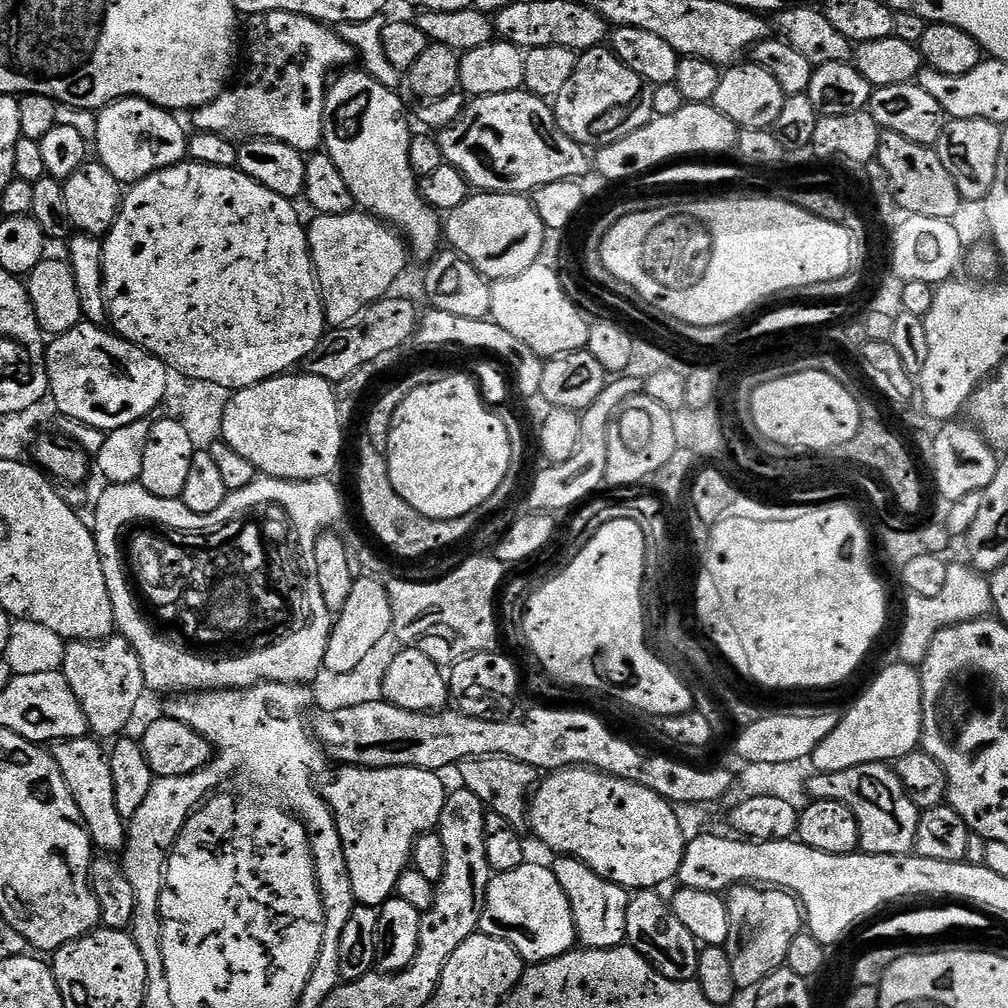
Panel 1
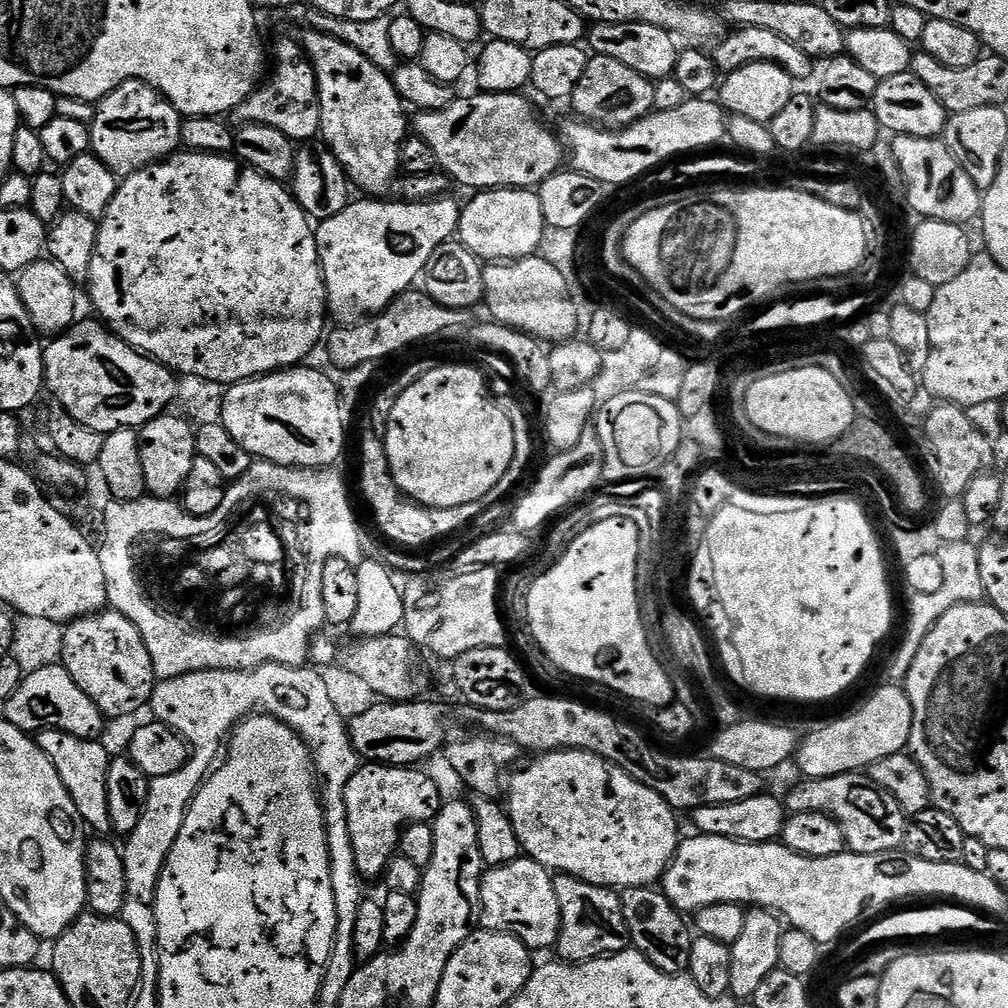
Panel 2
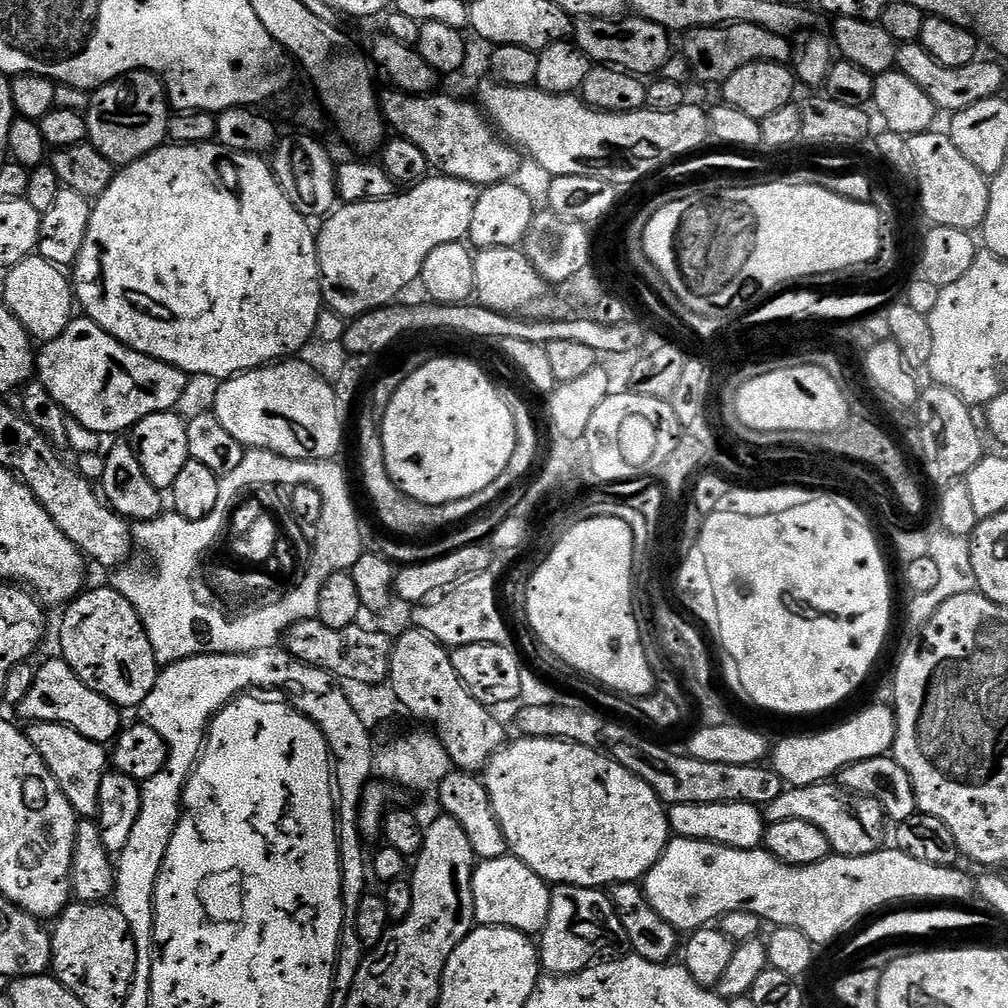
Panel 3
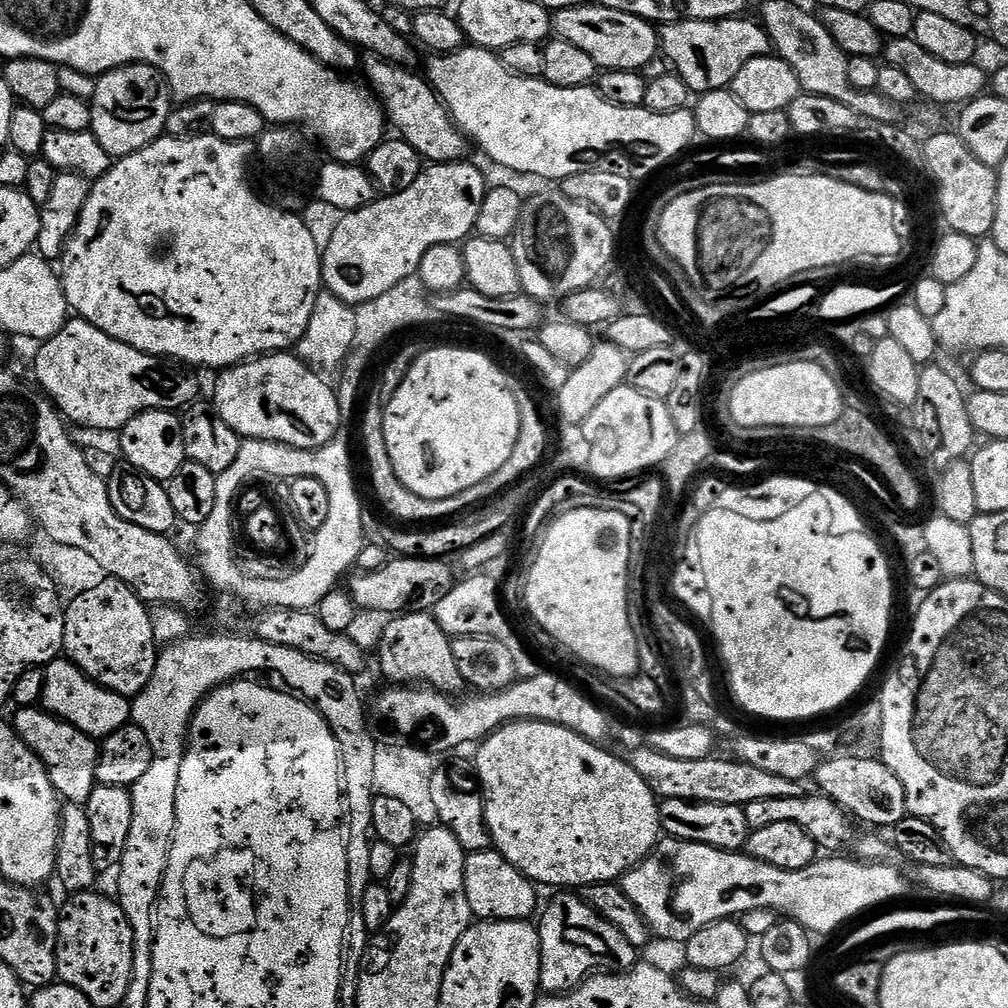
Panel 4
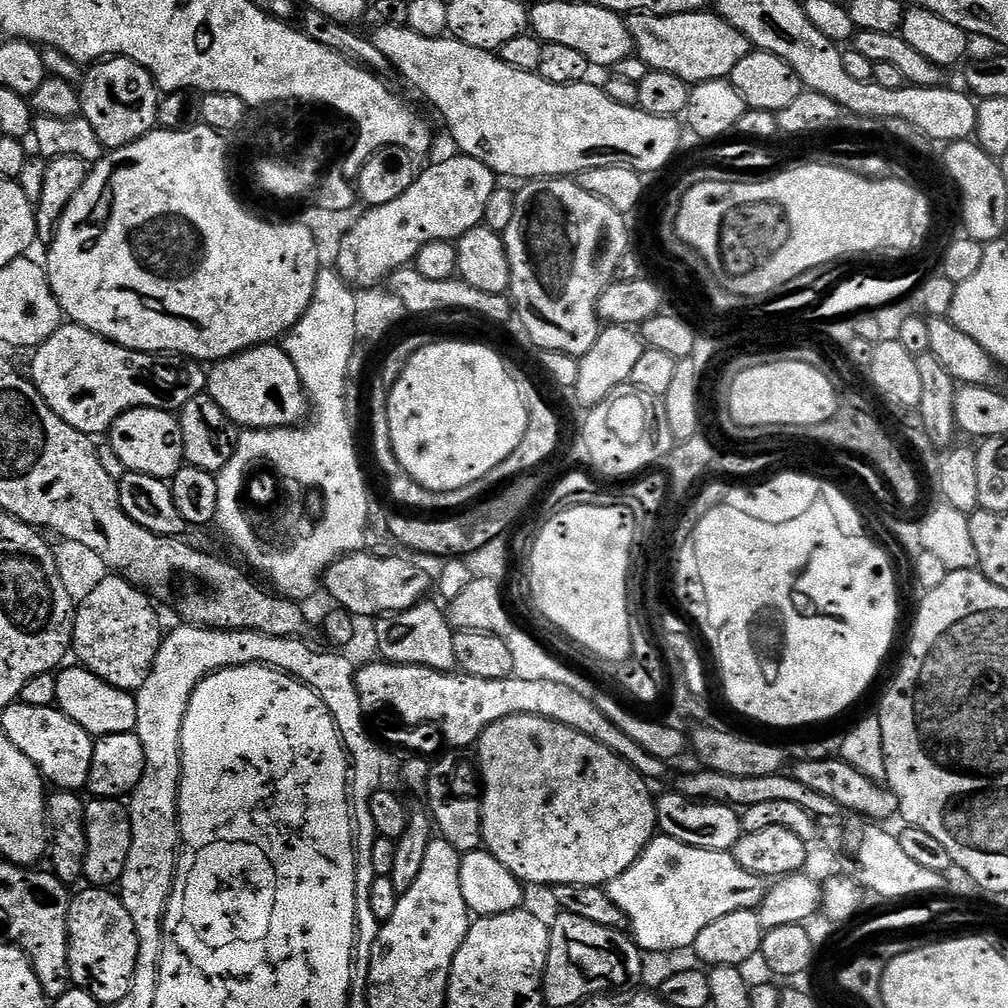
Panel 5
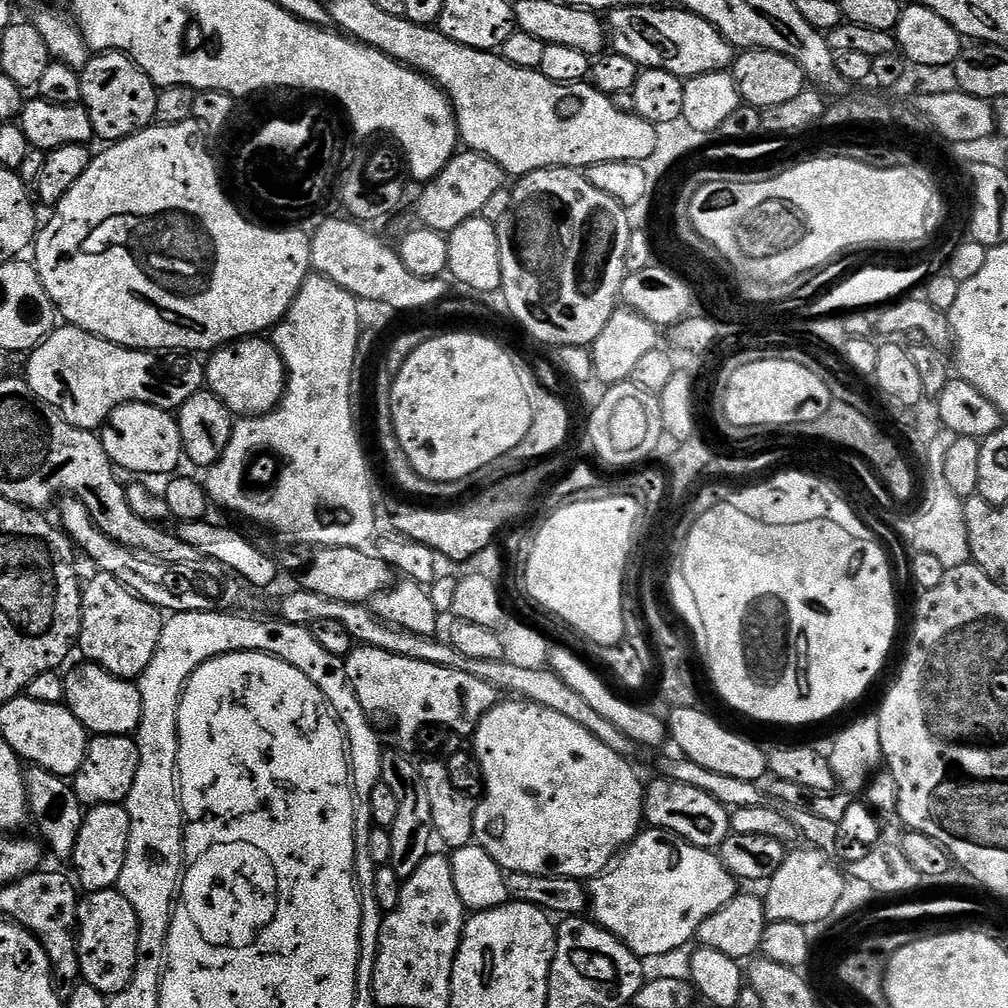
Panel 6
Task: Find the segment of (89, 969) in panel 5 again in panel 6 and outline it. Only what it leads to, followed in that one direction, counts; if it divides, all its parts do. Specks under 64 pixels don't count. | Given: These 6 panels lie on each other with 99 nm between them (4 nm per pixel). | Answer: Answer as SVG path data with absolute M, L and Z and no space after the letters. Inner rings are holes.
M116 888L87 893L76 906L76 962L79 979L109 998L126 990L136 969L139 925L134 906L130 906L130 902L126 902L126 898Z

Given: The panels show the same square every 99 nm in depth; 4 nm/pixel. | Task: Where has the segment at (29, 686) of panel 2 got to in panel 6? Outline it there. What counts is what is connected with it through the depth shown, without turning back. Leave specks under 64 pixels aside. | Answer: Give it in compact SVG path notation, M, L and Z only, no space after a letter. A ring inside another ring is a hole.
M80 662L64 676L64 704L89 733L102 736L127 736L140 726L142 698L139 687L91 662Z

